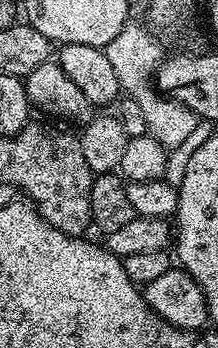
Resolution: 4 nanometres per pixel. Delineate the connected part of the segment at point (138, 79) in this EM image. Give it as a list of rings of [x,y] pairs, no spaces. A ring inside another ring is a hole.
[[[128,23],[121,31],[117,31],[116,37],[105,47],[105,52],[119,80],[120,90],[141,107],[141,115],[145,115],[147,133],[158,139],[169,151],[176,149],[196,129],[201,118],[180,101],[173,101],[161,95],[160,90],[153,84],[153,78],[165,57],[165,50],[158,39],[149,31],[145,31],[142,25]]]

